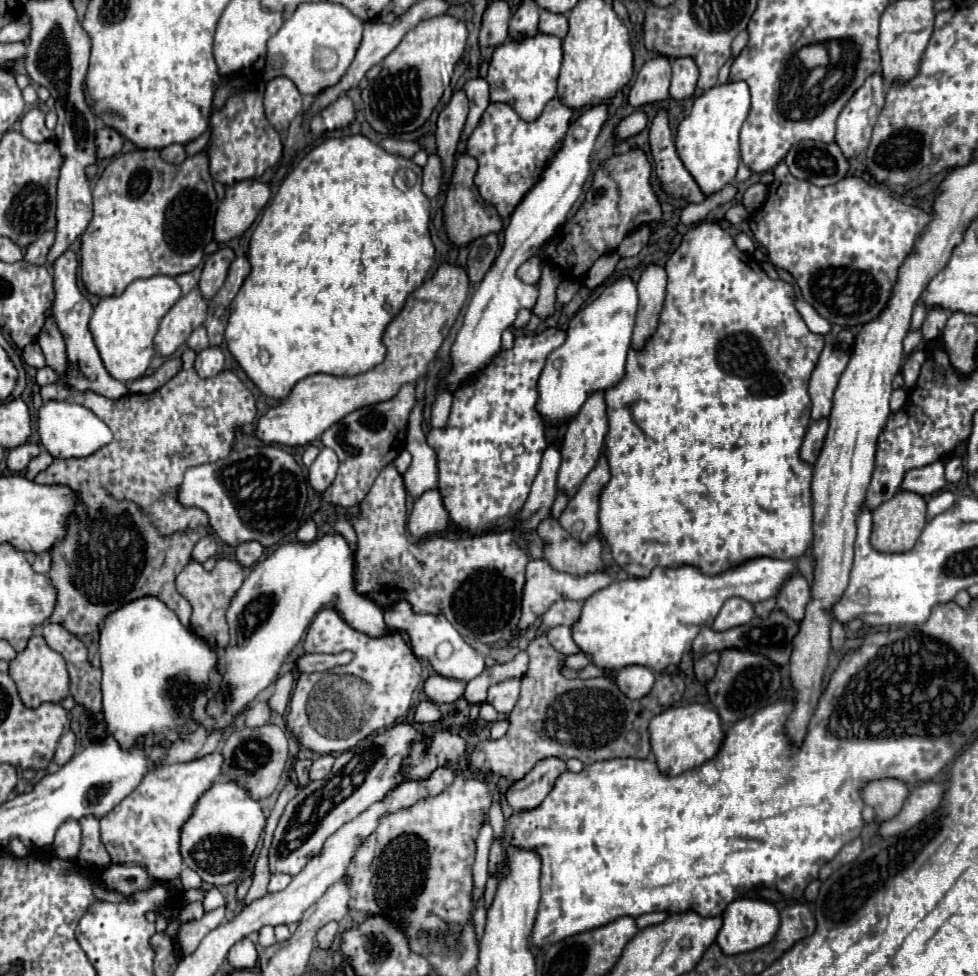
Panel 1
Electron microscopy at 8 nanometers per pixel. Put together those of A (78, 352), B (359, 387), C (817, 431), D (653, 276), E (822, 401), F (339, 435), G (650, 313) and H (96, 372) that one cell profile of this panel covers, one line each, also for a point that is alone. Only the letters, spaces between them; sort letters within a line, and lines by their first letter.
A H
B
C
D G
E
F

